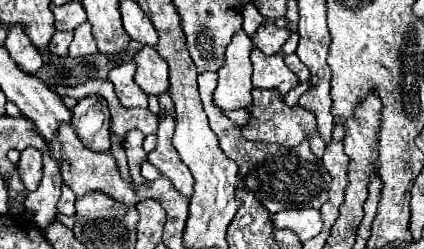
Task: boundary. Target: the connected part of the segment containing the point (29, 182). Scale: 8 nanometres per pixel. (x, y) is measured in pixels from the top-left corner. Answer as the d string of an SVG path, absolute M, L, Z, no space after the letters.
M26 147L16 167L26 191L34 191L42 179L42 153L34 147Z

